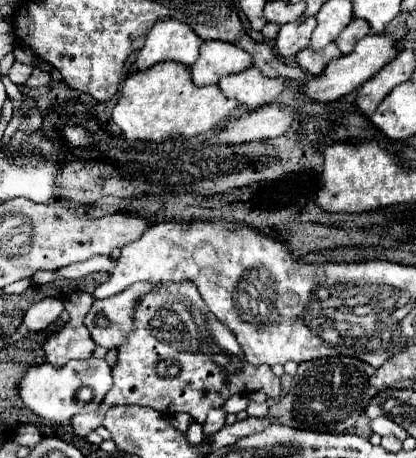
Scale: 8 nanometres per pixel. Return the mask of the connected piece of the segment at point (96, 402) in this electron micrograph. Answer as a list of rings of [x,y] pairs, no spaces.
[[[88,358],[88,360],[70,360],[62,368],[50,364],[32,366],[20,382],[22,402],[38,416],[52,422],[68,422],[78,412],[92,412],[100,406],[106,392],[112,386],[112,374],[106,360]]]

